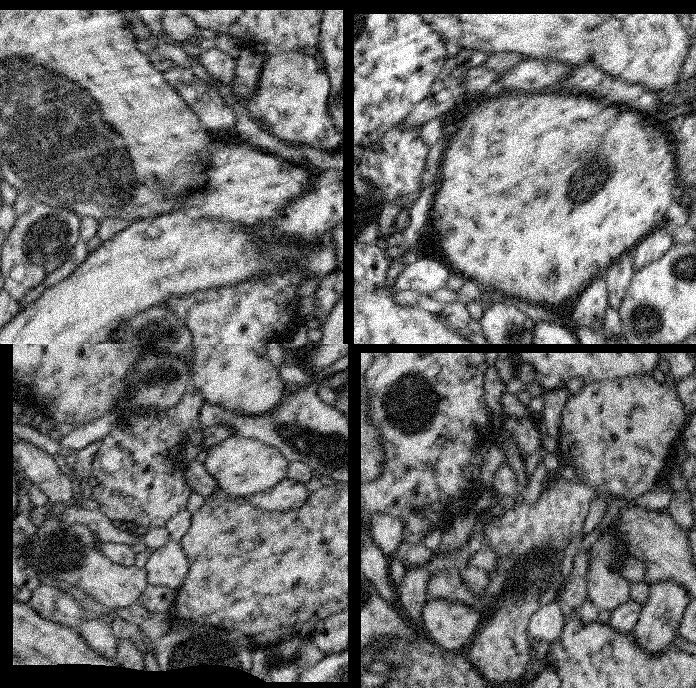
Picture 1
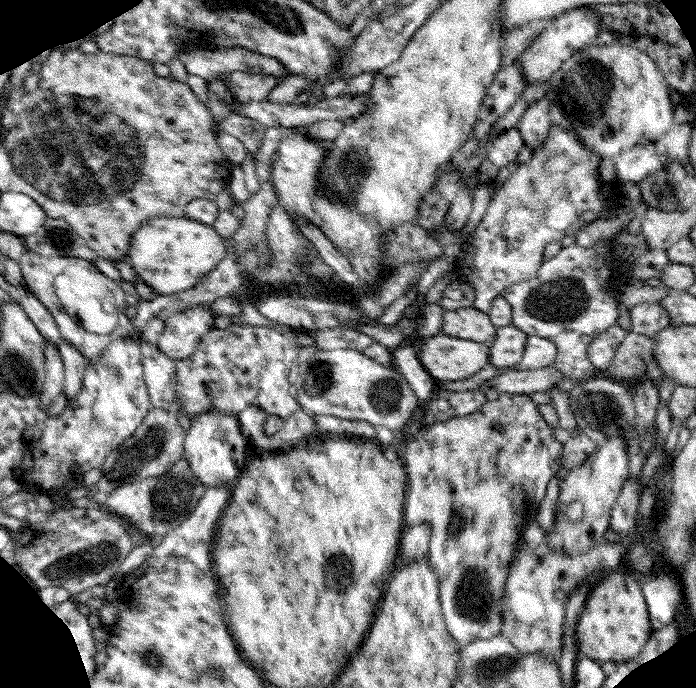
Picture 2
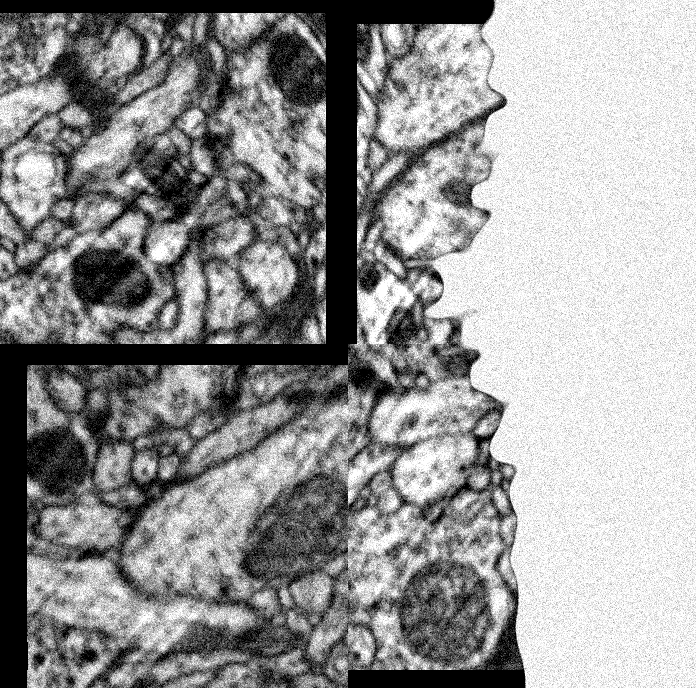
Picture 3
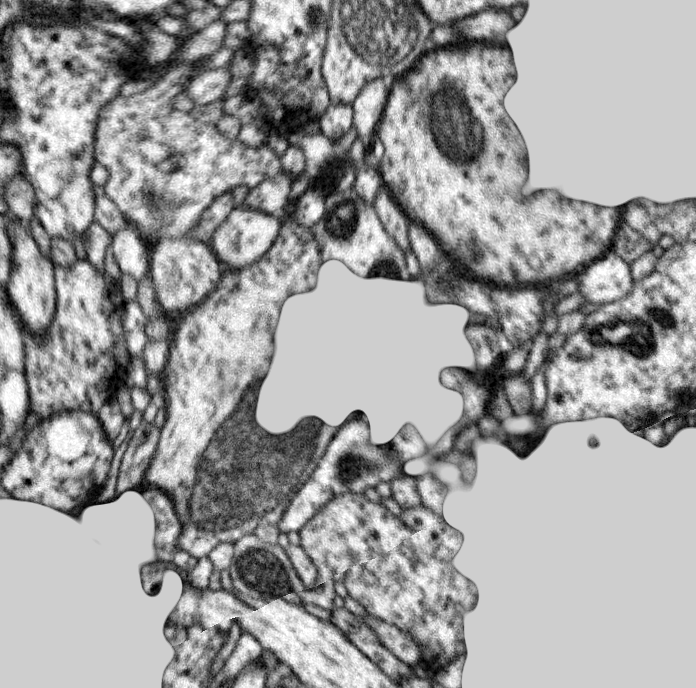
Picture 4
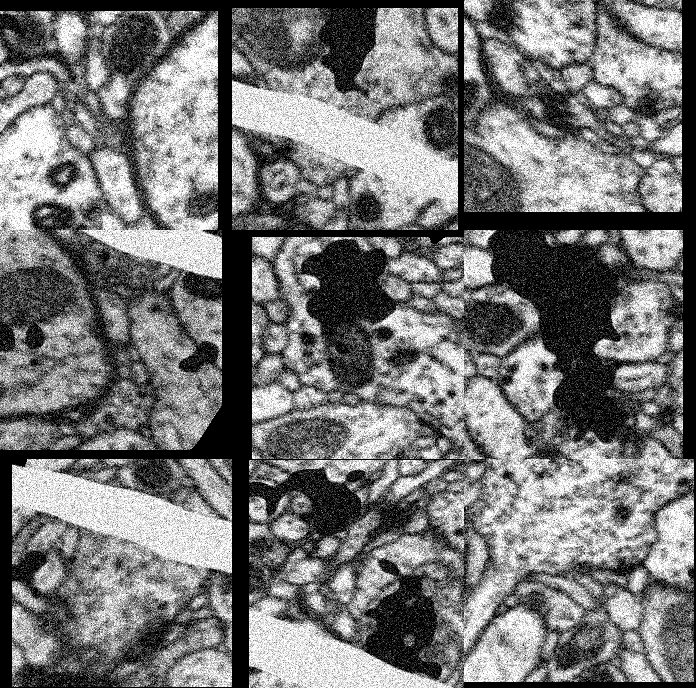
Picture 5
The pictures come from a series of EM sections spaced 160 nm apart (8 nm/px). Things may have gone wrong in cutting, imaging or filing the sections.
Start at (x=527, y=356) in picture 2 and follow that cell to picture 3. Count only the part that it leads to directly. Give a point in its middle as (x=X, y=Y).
(x=167, y=240)

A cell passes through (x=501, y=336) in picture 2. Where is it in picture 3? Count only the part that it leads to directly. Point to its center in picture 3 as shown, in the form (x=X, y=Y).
(x=226, y=241)

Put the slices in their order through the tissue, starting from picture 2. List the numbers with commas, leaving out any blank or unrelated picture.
2, 3, 1, 4, 5

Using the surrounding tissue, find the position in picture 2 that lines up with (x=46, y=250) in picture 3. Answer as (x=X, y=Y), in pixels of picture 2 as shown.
(x=634, y=298)

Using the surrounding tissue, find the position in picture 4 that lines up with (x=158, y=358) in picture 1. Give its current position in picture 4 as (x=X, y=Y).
(x=541, y=371)

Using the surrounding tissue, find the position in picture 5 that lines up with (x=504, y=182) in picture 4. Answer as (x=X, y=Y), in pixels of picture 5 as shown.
(x=212, y=120)

